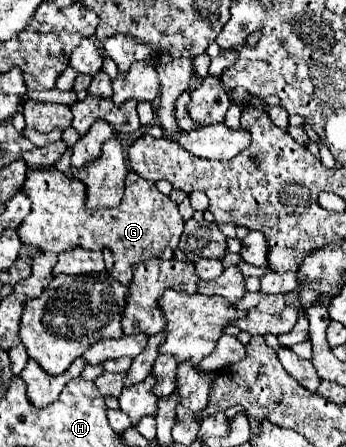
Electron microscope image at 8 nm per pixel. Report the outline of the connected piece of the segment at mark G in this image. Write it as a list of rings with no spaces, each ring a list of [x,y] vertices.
[[[57,168],[27,170],[23,192],[31,200],[31,212],[17,228],[23,244],[55,254],[75,246],[89,250],[109,248],[115,256],[115,264],[109,274],[125,286],[133,278],[133,264],[153,258],[169,260],[185,228],[185,220],[181,218],[177,204],[169,196],[161,194],[153,182],[141,180],[135,172],[129,172],[125,178],[125,194],[121,204],[109,210],[89,212],[85,208],[85,184],[77,178],[65,176]]]

